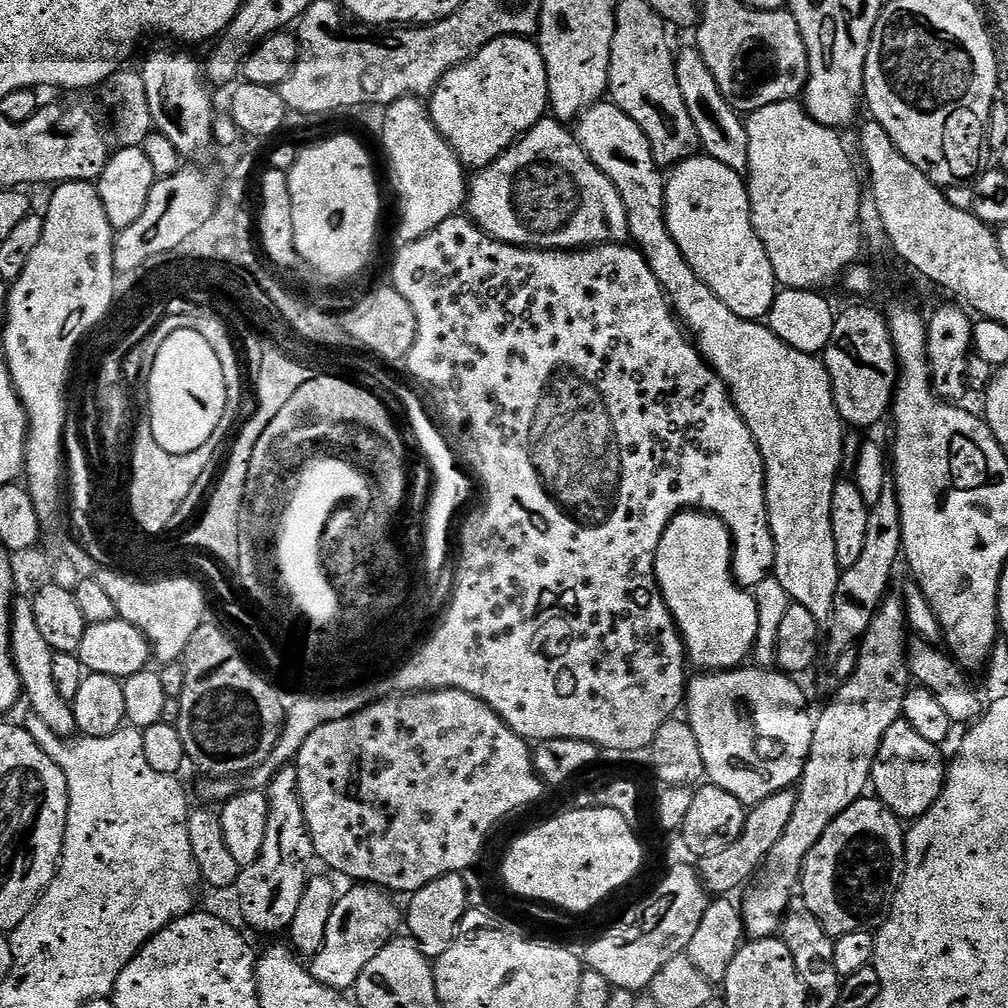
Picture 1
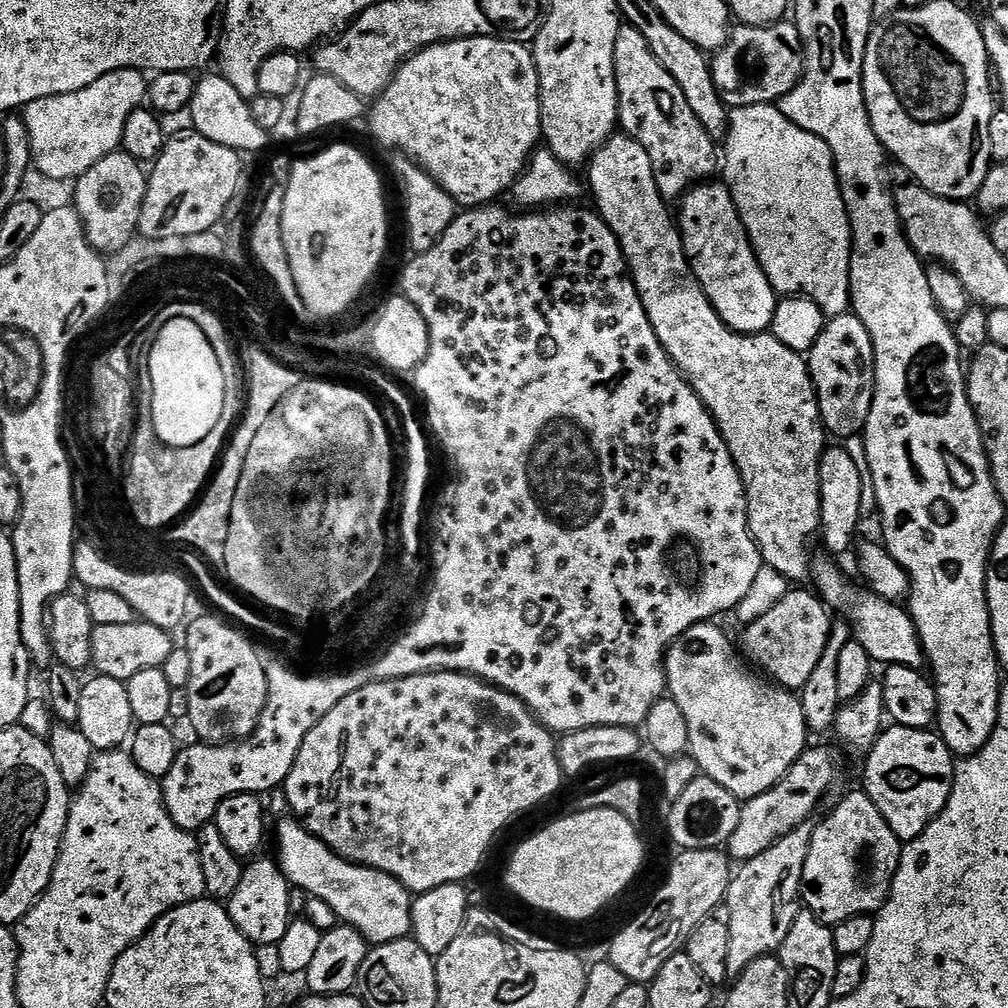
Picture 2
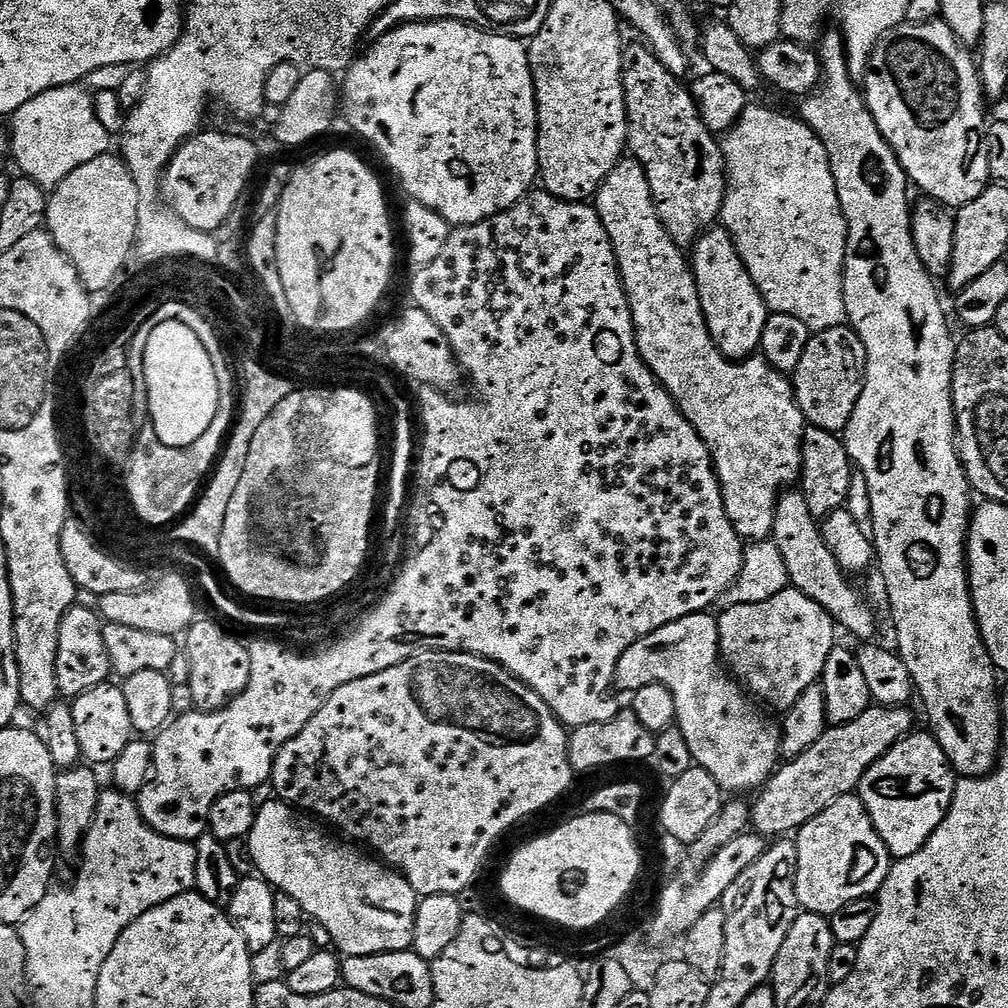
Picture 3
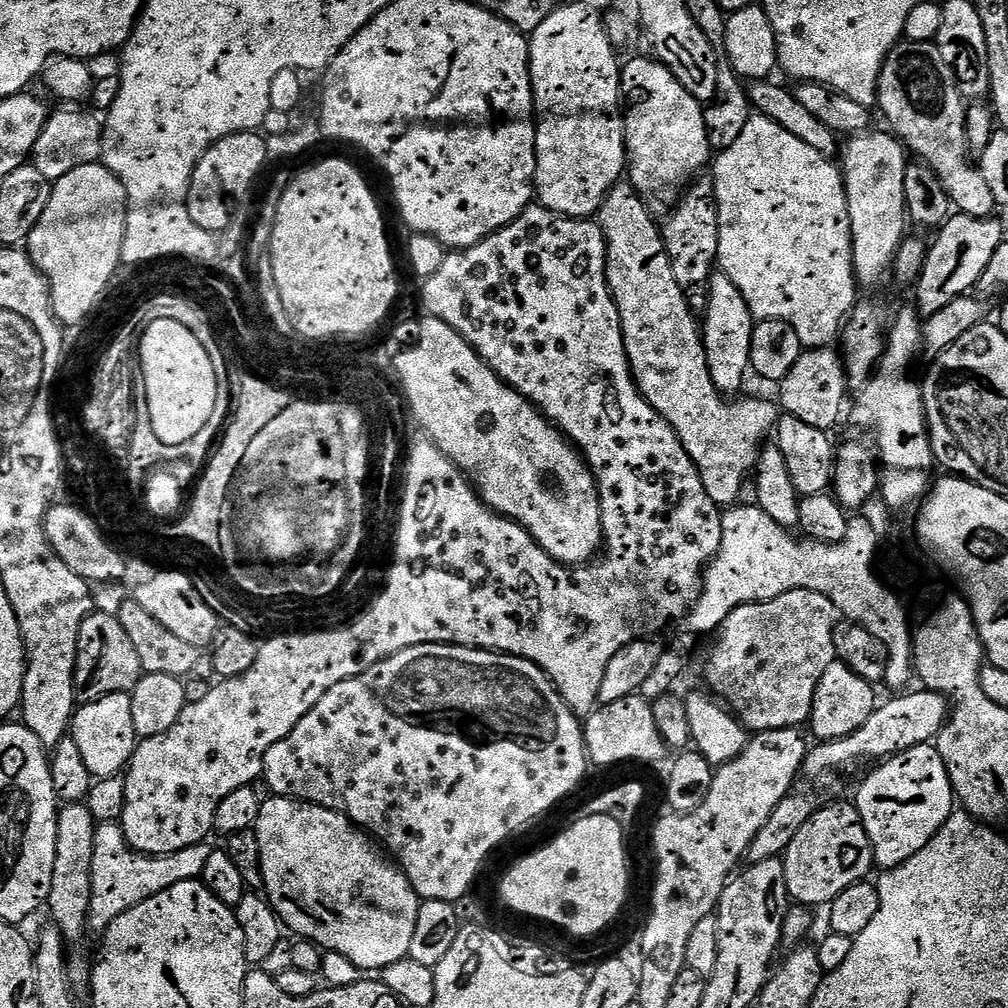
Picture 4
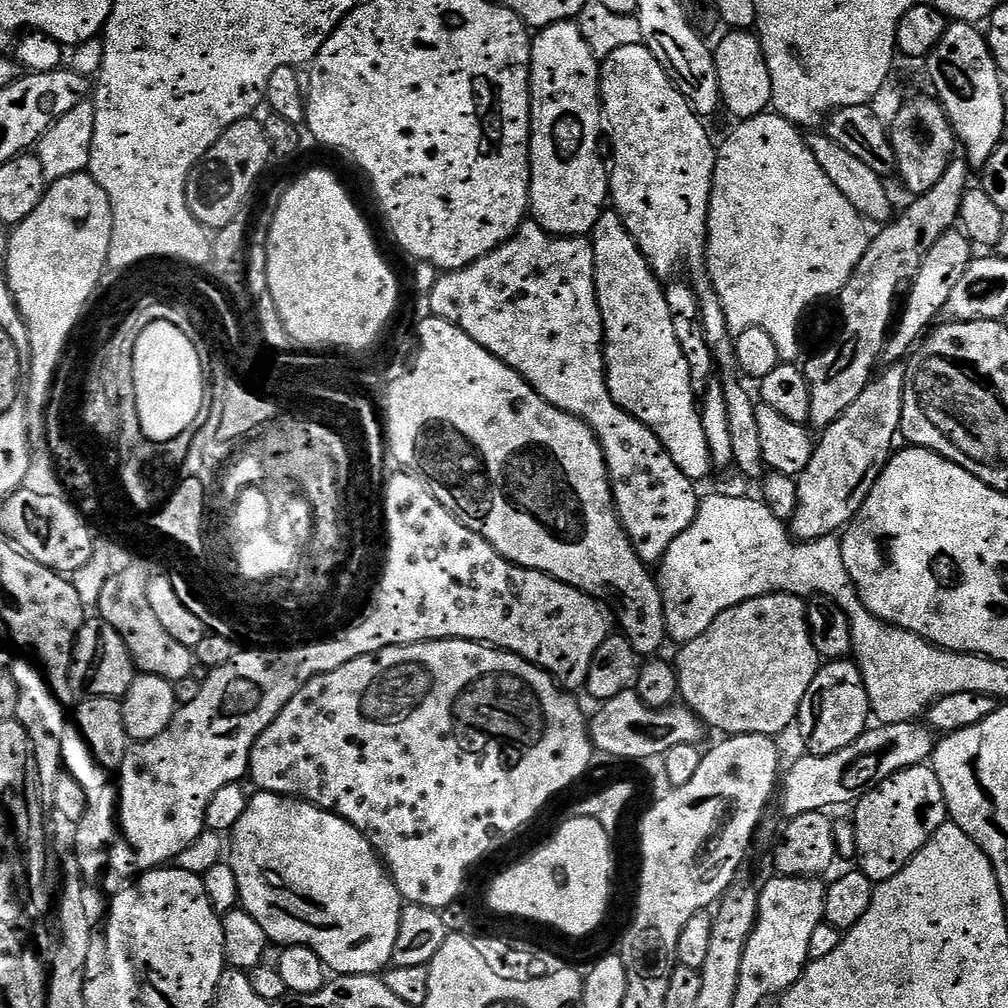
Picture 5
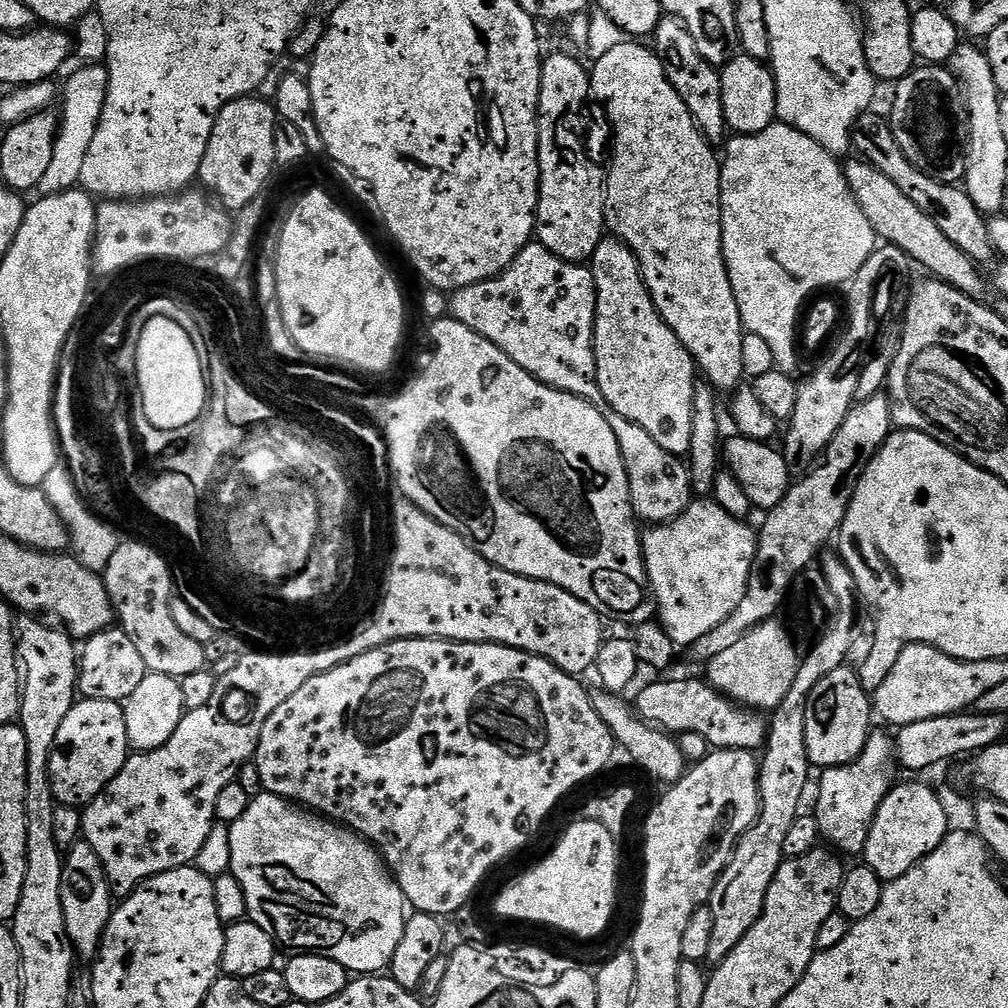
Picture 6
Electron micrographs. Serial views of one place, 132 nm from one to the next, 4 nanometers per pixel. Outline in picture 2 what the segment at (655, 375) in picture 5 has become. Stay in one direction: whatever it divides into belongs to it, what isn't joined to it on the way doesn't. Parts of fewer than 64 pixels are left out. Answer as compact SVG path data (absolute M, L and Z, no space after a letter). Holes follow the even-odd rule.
M623 134L612 135L594 153L586 171L588 171L588 180L586 176L587 187L588 184L592 187L592 196L596 199L596 204L594 203L595 211L606 222L606 226L610 226L614 238L618 238L632 281L638 290L638 298L642 298L642 306L646 310L646 318L650 318L650 326L654 326L654 334L658 334L658 342L662 342L666 354L670 354L674 366L688 380L689 386L694 390L694 394L698 394L698 398L702 398L702 402L708 408L708 413L714 418L714 422L718 426L718 430L738 466L740 477L746 490L746 498L748 499L748 529L752 537L756 539L756 545L760 547L760 553L765 565L778 570L778 574L785 581L807 581L810 576L808 543L811 542L812 536L814 540L814 537L820 531L820 459L826 447L826 433L820 407L818 406L818 394L808 369L807 359L801 353L795 352L784 345L776 336L772 335L771 331L758 332L755 336L746 336L743 332L730 330L730 326L726 326L726 322L722 322L722 318L718 318L710 298L706 298L698 278L692 273L688 256L684 253L684 240L680 237L677 221L674 219L673 213L672 216L668 213L668 208L670 208L669 201L665 200L663 194L658 190L658 182L654 182L654 166L650 166L650 154L646 154L646 150L642 150L642 146L638 141Z

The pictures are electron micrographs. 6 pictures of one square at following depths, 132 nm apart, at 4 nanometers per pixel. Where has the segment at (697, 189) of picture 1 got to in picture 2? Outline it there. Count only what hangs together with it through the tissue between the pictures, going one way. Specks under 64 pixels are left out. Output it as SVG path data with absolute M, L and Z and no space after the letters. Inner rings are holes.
M698 184L685 194L678 207L678 227L680 237L684 240L684 253L718 318L722 318L730 330L743 332L746 336L769 331L775 316L778 294L770 286L758 262L727 184Z

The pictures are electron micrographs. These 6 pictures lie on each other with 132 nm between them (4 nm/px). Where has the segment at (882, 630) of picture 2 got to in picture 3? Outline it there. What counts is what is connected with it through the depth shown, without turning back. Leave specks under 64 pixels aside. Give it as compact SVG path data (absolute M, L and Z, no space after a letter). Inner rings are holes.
M785 490L781 492L780 500L776 503L770 539L778 554L782 554L791 587L814 598L814 602L818 602L818 606L822 606L843 631L845 628L850 635L857 636L857 641L871 641L875 637L872 635L876 632L876 616L848 585L849 577L838 566L834 554L830 554L830 546L826 546L826 538L822 538L820 525L821 521L810 510L803 492Z

